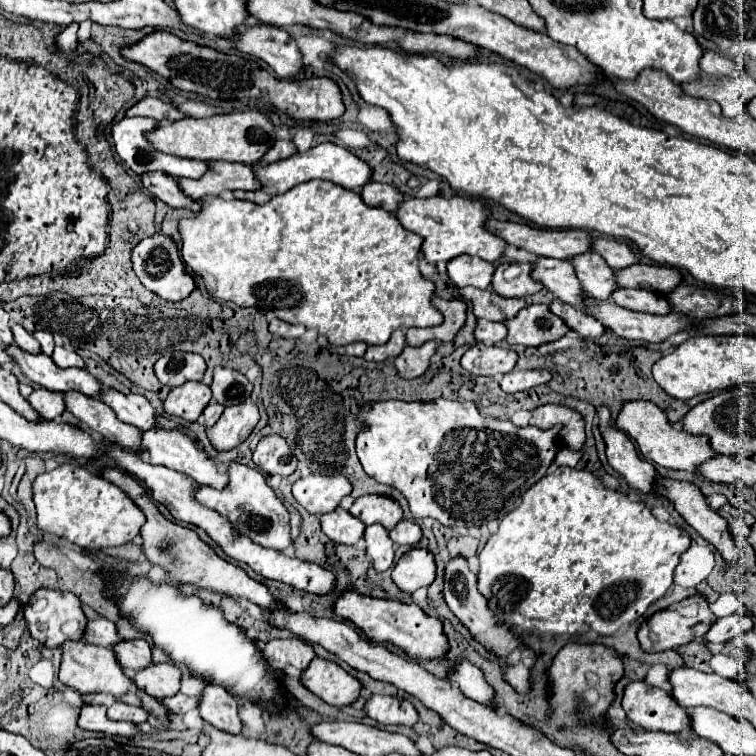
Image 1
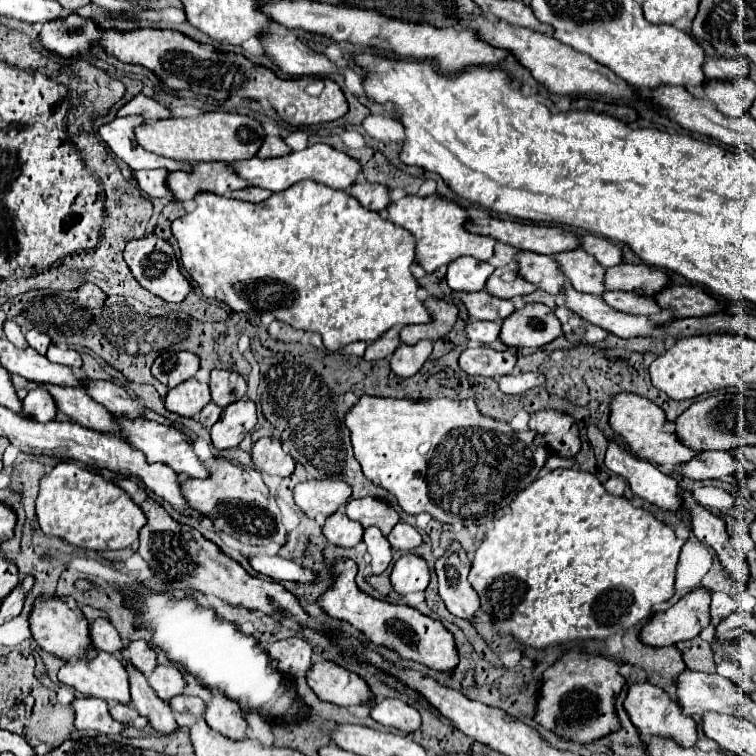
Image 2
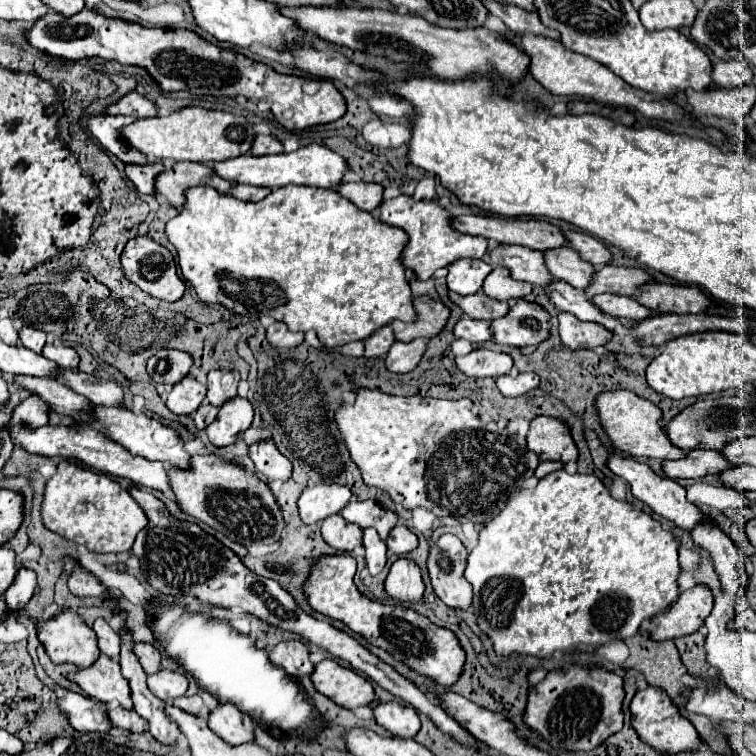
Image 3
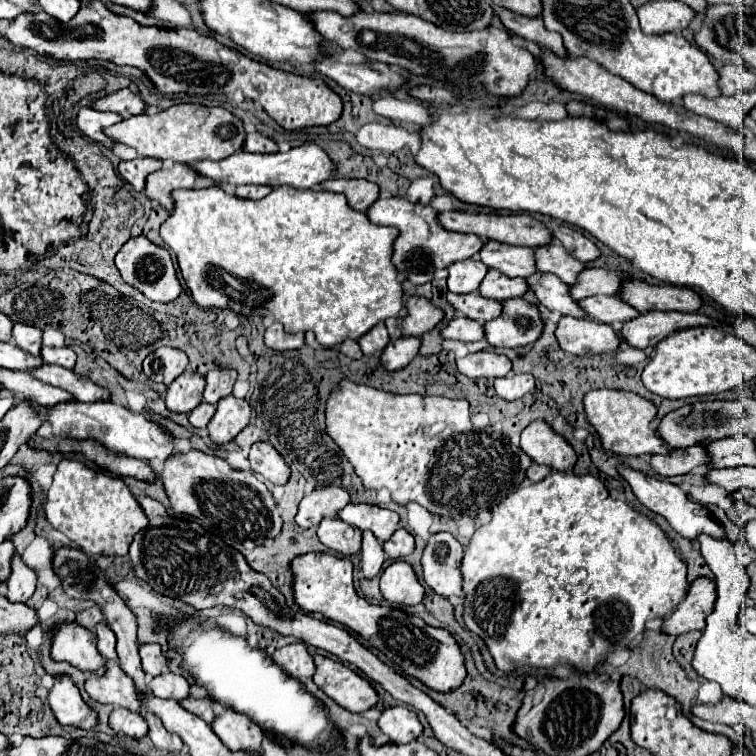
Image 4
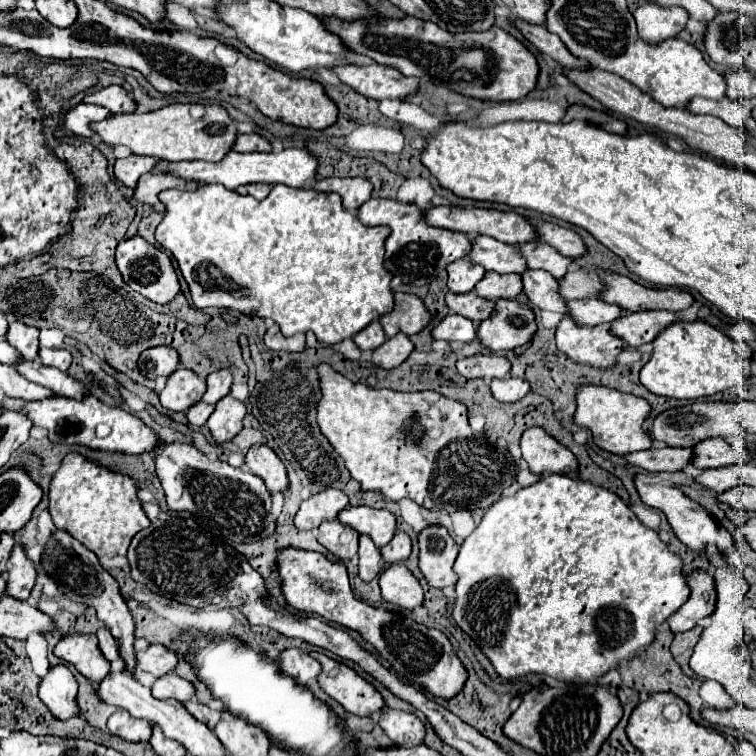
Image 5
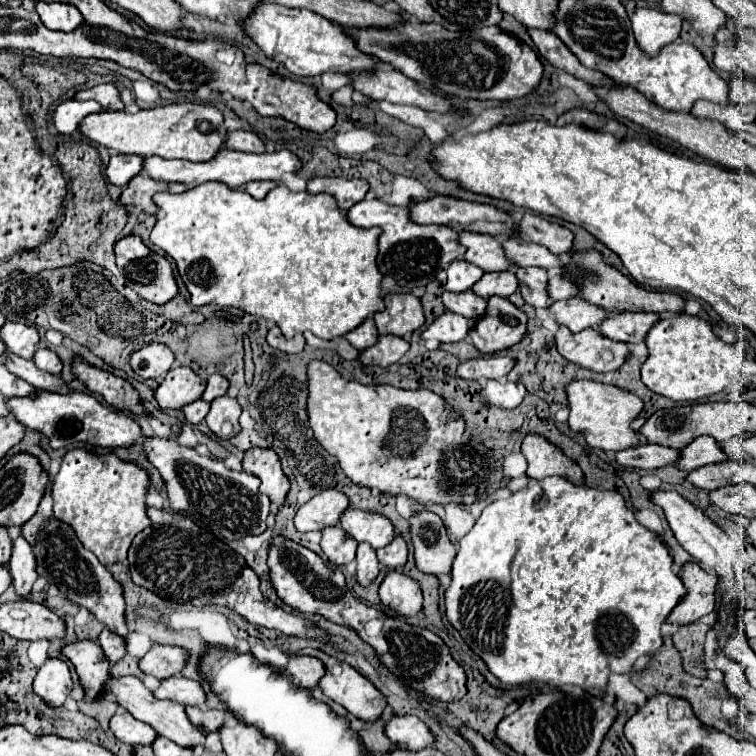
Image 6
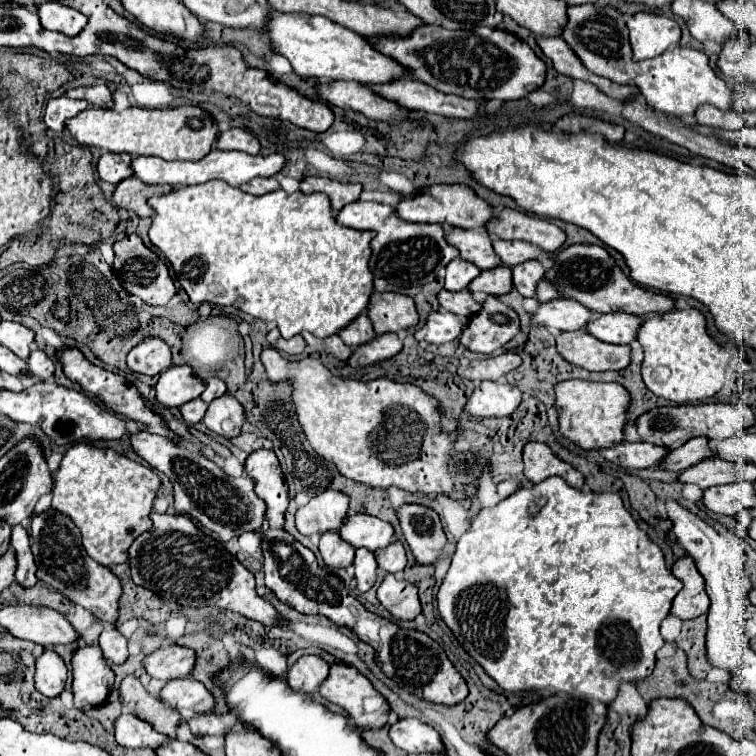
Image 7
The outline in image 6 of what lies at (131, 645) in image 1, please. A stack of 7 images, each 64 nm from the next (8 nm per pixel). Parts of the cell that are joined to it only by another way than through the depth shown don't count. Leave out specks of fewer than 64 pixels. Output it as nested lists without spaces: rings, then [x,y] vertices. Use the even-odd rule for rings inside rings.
[[[152,646],[148,654],[142,656],[140,660],[140,670],[144,674],[152,674],[158,680],[170,678],[180,674],[182,666],[186,664],[186,650],[178,646]]]

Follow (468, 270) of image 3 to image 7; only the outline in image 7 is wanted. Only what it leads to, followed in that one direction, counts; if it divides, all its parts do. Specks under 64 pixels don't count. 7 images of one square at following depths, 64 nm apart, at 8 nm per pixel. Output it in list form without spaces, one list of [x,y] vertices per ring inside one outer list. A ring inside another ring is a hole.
[[[454,258],[446,266],[446,290],[452,290],[452,292],[464,290],[478,274],[480,274],[480,270],[474,264],[470,264],[462,258]]]

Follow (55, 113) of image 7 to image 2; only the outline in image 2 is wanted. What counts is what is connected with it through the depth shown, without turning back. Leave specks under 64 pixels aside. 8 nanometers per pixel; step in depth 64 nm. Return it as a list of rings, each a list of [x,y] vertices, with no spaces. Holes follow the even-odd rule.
[[[126,116],[116,118],[110,124],[100,128],[102,140],[110,146],[110,150],[124,160],[132,170],[148,170],[148,168],[166,168],[168,172],[174,170],[192,170],[190,162],[178,162],[170,158],[162,158],[158,154],[150,154],[138,146],[134,138],[134,126],[142,126],[144,118],[138,116]]]

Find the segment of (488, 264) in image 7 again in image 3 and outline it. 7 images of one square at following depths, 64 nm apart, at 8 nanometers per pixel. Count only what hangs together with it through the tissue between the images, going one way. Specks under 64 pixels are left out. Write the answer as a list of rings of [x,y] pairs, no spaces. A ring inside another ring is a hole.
[[[500,246],[492,252],[488,252],[500,266],[508,266],[512,278],[516,280],[526,280],[536,286],[550,286],[554,282],[554,276],[544,264],[544,254],[534,252],[530,248],[522,246]]]

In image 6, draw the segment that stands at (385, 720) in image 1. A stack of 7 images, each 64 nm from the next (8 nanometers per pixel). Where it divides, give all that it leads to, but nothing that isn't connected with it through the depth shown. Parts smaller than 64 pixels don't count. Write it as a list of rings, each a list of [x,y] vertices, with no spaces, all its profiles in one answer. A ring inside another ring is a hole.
[[[392,716],[386,722],[386,736],[404,750],[422,750],[434,742],[428,726],[418,716]]]

